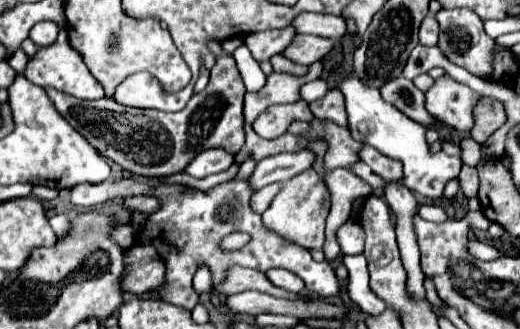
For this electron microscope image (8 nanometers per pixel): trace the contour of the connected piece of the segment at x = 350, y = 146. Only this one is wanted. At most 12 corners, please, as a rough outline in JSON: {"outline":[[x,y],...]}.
{"outline":[[310,121],[314,137],[330,143],[326,169],[351,167],[360,147],[346,127]]}

